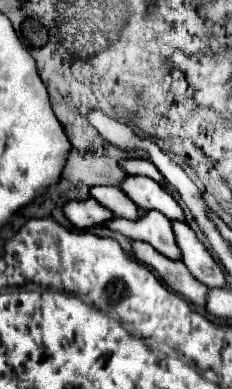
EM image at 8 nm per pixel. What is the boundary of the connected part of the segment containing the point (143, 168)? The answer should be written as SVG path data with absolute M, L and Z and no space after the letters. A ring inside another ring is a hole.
M126 158L126 160L120 160L120 168L122 168L126 174L150 176L150 178L156 180L158 184L164 184L162 174L158 172L158 168L156 168L150 160L142 160L142 158Z

